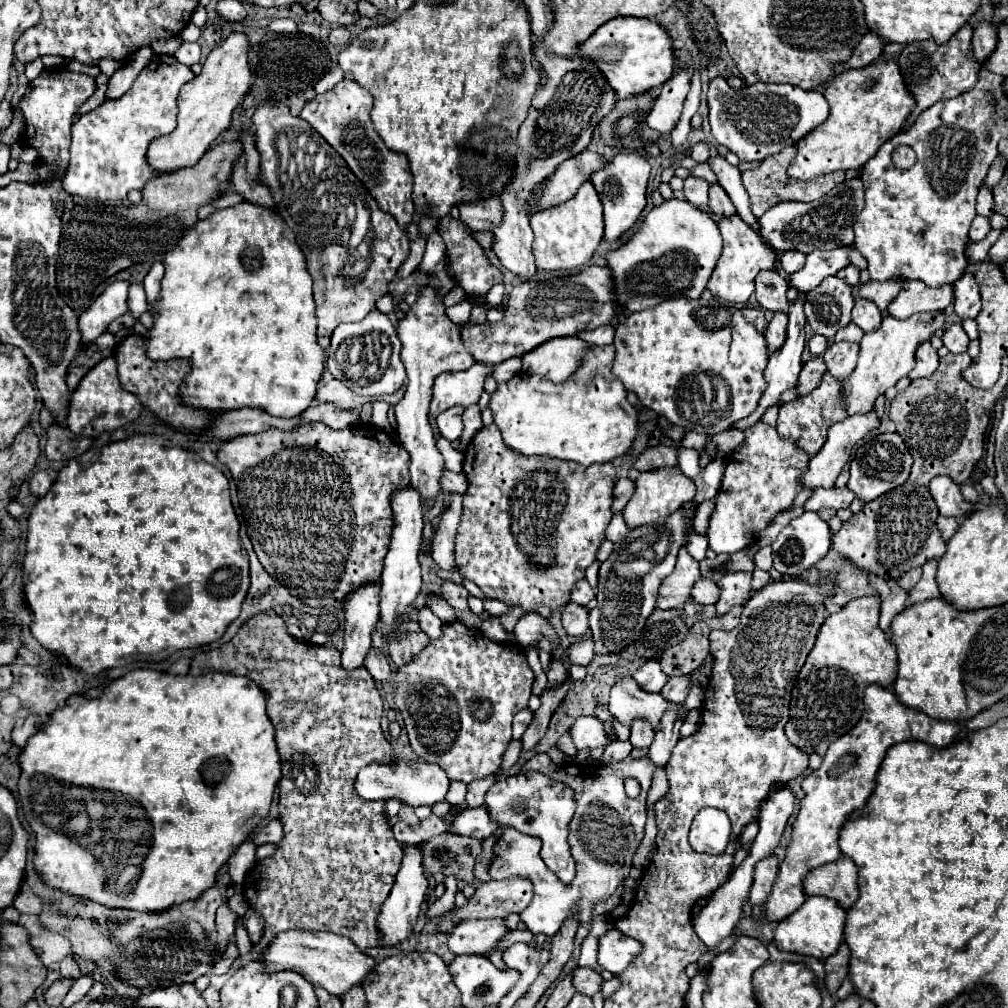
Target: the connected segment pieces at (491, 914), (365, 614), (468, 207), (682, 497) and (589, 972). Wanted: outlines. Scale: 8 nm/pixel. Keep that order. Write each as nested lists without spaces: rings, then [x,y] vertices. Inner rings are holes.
[[[521,876],[509,880],[491,880],[475,890],[473,898],[463,908],[453,908],[439,920],[439,930],[447,932],[451,920],[467,918],[507,918],[511,912],[523,912],[533,898],[533,882]]]
[[[367,584],[349,596],[345,610],[345,646],[341,652],[341,666],[347,672],[365,666],[365,656],[371,648],[371,630],[379,620],[379,590],[381,584]]]
[[[487,198],[481,202],[459,204],[459,212],[461,212],[461,220],[471,230],[485,230],[485,232],[491,232],[491,228],[497,228],[497,224],[501,224],[501,216],[503,216],[499,198]]]
[[[659,468],[659,470],[643,472],[635,482],[635,492],[633,492],[629,504],[625,506],[623,516],[625,516],[629,530],[645,526],[645,524],[663,522],[663,520],[667,520],[667,516],[671,516],[675,510],[679,510],[681,504],[693,500],[693,496],[695,496],[695,482],[691,478],[687,478],[679,468]]]
[[[577,966],[573,972],[573,986],[579,994],[587,994],[587,996],[595,996],[597,992],[601,992],[601,984],[603,984],[603,976],[587,966]]]

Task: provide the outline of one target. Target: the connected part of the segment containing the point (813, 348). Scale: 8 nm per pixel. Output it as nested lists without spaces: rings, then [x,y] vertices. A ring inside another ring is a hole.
[[[815,334],[815,336],[809,340],[809,352],[811,352],[813,356],[821,356],[825,350],[827,350],[827,338]]]

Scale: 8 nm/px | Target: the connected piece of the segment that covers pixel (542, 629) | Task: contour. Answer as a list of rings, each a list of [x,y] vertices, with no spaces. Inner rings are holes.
[[[527,612],[525,616],[521,616],[515,624],[515,638],[517,642],[527,648],[537,644],[541,638],[547,638],[553,644],[559,644],[559,636],[553,628],[553,624],[549,622],[549,618],[537,614],[537,612]]]

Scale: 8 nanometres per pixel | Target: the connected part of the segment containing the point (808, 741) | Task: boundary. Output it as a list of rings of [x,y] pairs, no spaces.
[[[865,596],[851,600],[841,608],[839,612],[827,616],[823,626],[819,628],[817,642],[807,656],[805,666],[801,668],[797,682],[791,692],[791,718],[785,726],[787,738],[811,754],[813,750],[825,756],[827,748],[831,742],[835,742],[841,734],[849,732],[861,718],[863,712],[863,690],[869,684],[881,684],[881,686],[891,686],[897,676],[897,650],[895,646],[885,638],[883,630],[879,628],[879,610],[881,610],[881,598],[879,596]]]

